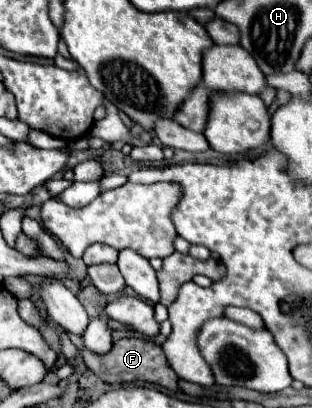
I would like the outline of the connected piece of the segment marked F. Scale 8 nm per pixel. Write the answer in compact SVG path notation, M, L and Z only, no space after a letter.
M70 334L72 342L76 344L76 348L82 352L84 356L84 362L86 366L98 376L102 378L104 382L108 384L132 384L136 380L142 380L142 382L152 382L152 384L160 384L164 388L170 388L170 390L178 390L178 378L176 378L176 372L168 366L166 358L164 358L164 352L158 344L150 342L150 340L144 340L144 338L122 338L114 344L114 348L104 354L104 356L94 356L94 354L84 354L84 348L80 346L80 336L74 336Z

